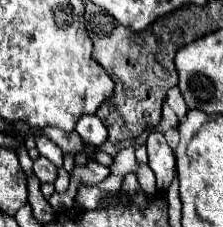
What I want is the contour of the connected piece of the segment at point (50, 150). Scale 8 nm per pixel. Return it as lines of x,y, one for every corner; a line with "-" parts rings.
35,136
37,140
37,150
39,154
43,154
45,158
49,158
57,168
63,166
63,152
59,150
59,146
55,146
51,140
47,140
45,136

